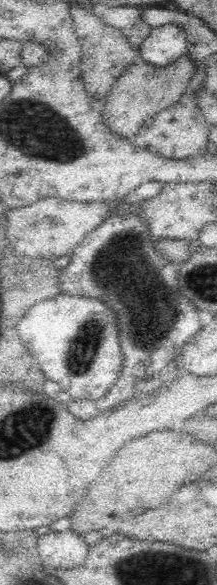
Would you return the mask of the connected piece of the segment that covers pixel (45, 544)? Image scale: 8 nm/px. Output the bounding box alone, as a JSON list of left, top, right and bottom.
[37,530,89,569]

